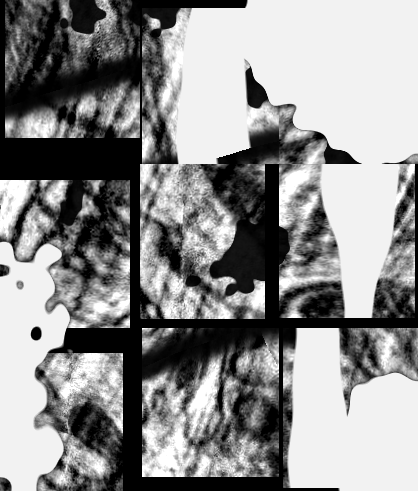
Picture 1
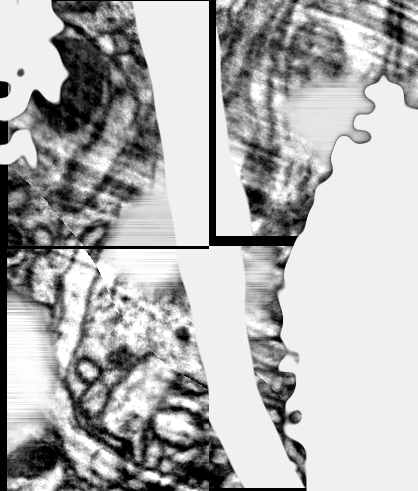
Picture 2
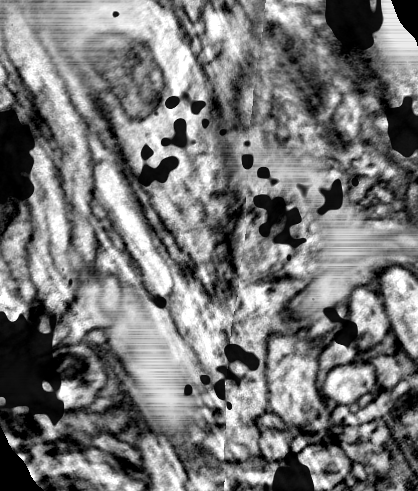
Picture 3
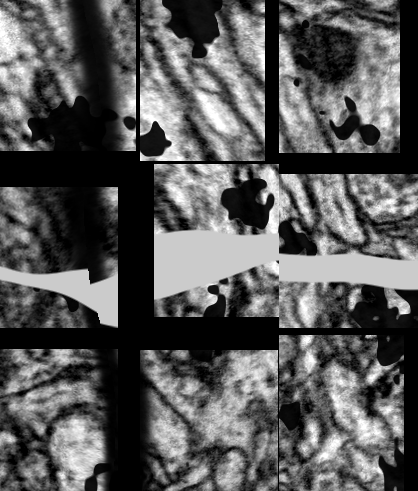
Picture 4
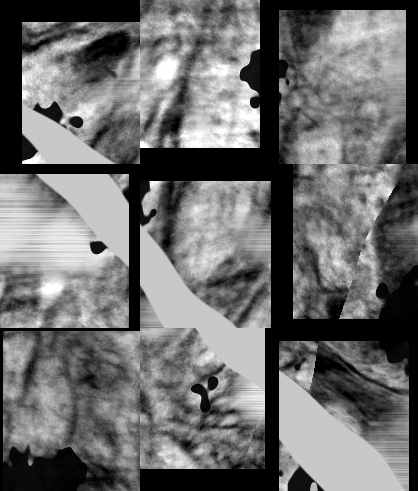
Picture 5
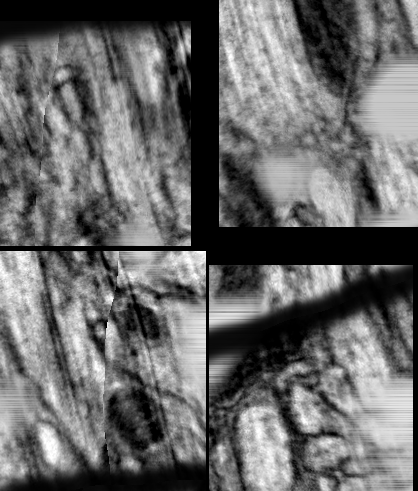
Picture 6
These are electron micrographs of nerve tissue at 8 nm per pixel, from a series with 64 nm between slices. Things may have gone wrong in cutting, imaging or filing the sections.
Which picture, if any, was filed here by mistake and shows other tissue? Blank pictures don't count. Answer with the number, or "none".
1

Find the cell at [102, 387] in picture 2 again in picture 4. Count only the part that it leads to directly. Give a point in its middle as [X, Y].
[231, 468]

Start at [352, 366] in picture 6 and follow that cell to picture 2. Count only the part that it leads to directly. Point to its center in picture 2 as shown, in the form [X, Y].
[127, 412]

